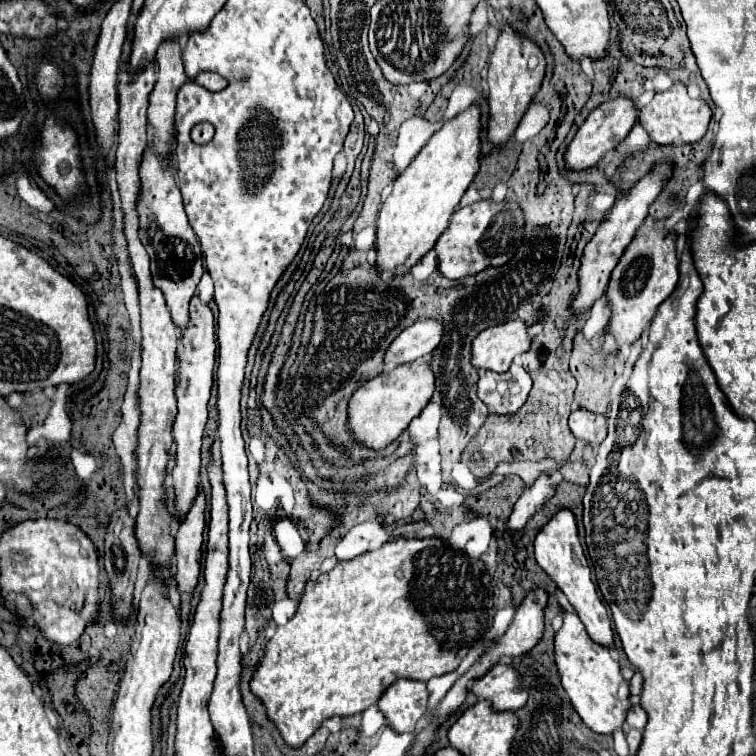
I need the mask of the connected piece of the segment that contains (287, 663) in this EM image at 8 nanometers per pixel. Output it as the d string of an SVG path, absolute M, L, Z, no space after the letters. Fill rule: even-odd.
M399 538L395 542L387 542L377 550L365 552L361 556L355 556L347 562L337 562L337 566L325 574L321 574L317 580L309 580L305 584L305 592L299 600L299 608L295 612L293 618L289 618L289 622L285 626L277 626L275 634L269 638L267 646L265 646L265 656L259 660L253 676L251 676L251 692L261 700L261 704L265 706L267 718L277 726L279 734L283 736L285 744L291 748L301 748L309 736L313 736L313 732L321 726L323 720L333 718L333 716L353 716L353 714L361 714L365 708L373 706L379 696L397 680L397 678L411 678L411 680L421 680L427 682L433 676L441 676L447 672L453 672L461 660L481 644L483 636L487 634L487 630L493 624L493 616L495 616L495 606L497 606L497 596L495 596L495 588L489 590L489 576L483 576L483 568L485 564L481 560L469 560L461 550L451 548L449 544L445 544L443 540L437 538Z

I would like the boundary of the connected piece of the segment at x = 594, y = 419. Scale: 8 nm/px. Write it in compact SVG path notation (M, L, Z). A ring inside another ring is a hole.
M579 408L569 416L569 428L575 438L599 446L607 434L607 414L593 414L585 408Z

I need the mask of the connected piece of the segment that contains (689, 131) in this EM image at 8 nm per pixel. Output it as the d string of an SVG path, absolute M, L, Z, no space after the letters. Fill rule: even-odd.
M675 82L669 90L655 94L655 98L639 110L639 122L641 126L647 130L647 134L651 136L651 140L655 144L689 144L689 142L697 142L705 136L707 132L707 124L711 120L711 108L699 98L693 100L687 94L687 86L683 82Z

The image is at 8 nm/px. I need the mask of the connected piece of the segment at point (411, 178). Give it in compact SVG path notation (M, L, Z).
M469 106L465 112L447 120L393 182L393 192L385 198L377 220L379 272L407 274L449 226L453 210L479 170L479 116L479 108Z

